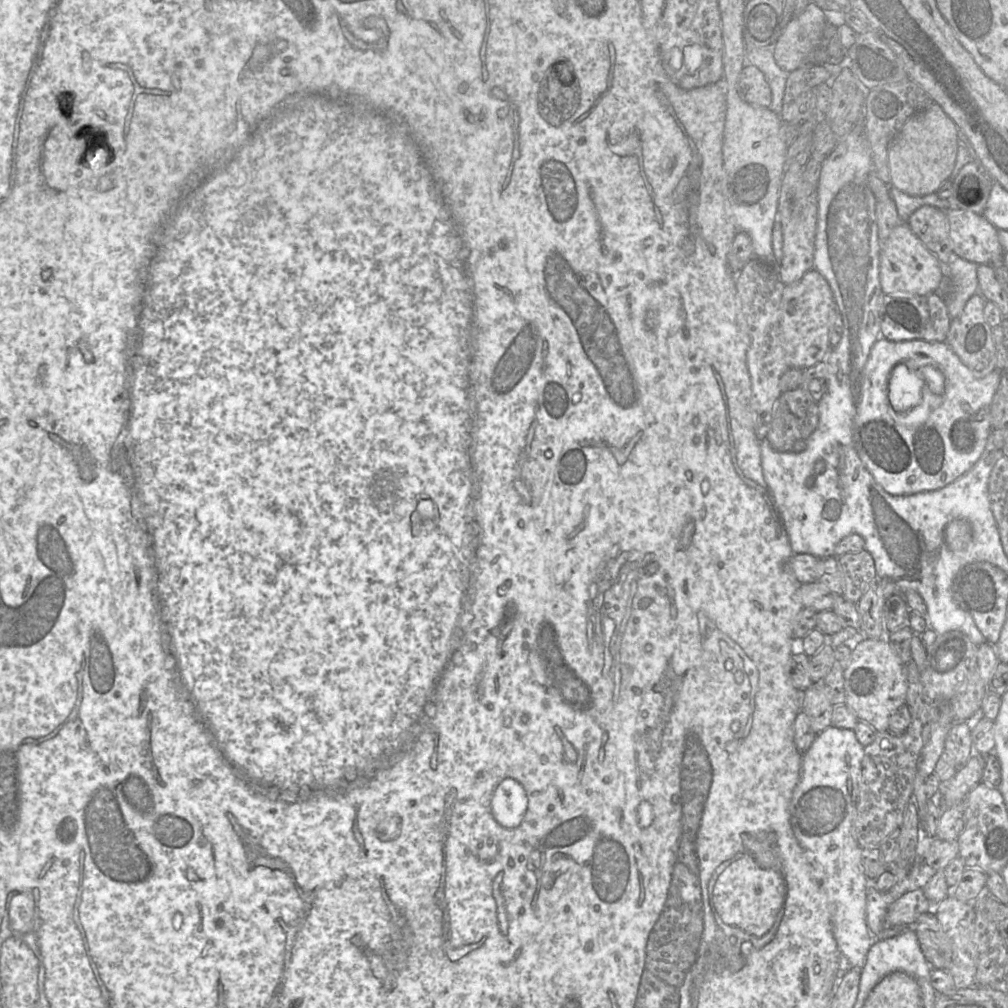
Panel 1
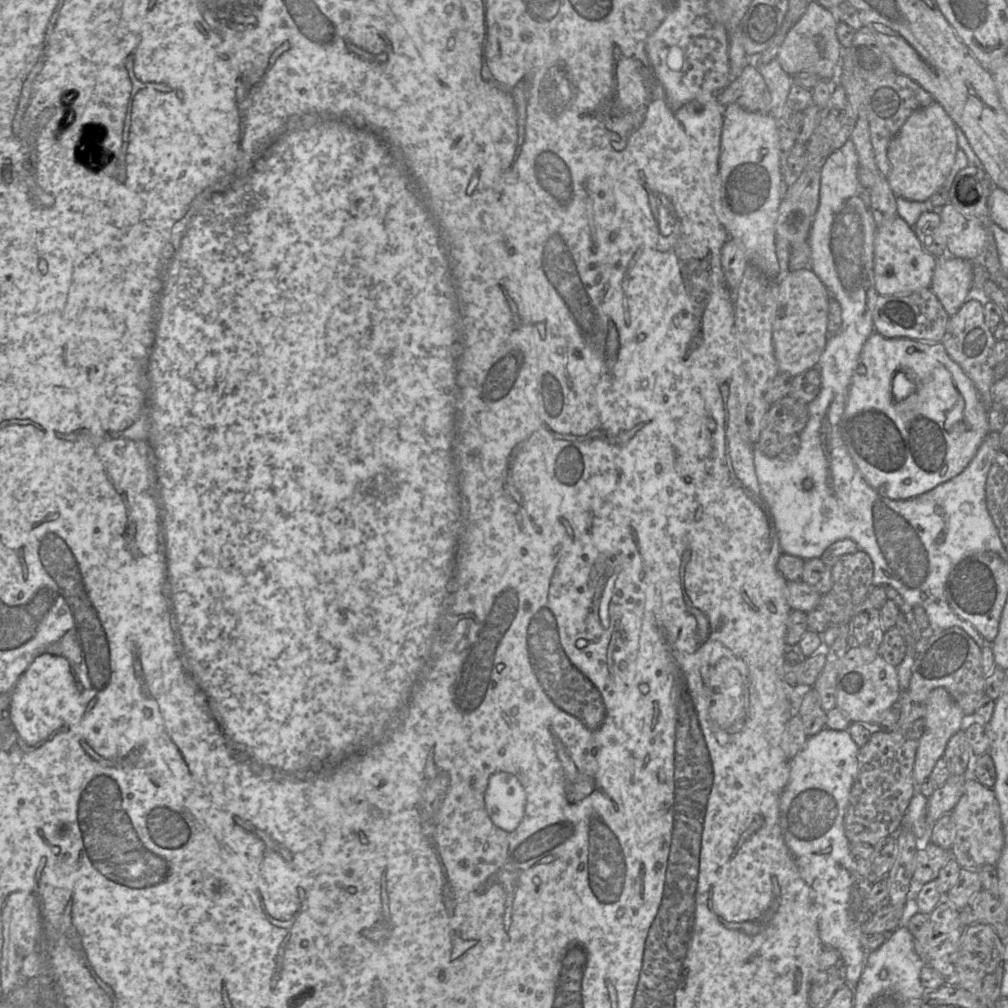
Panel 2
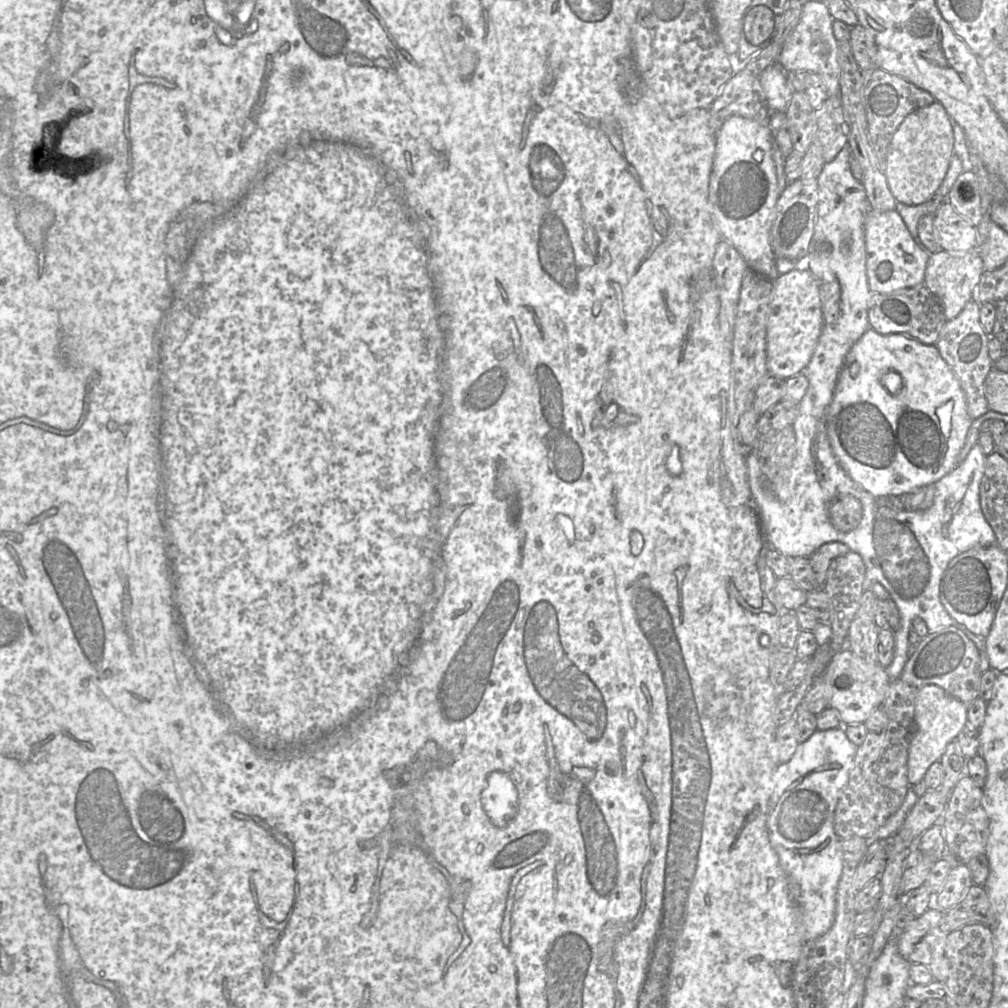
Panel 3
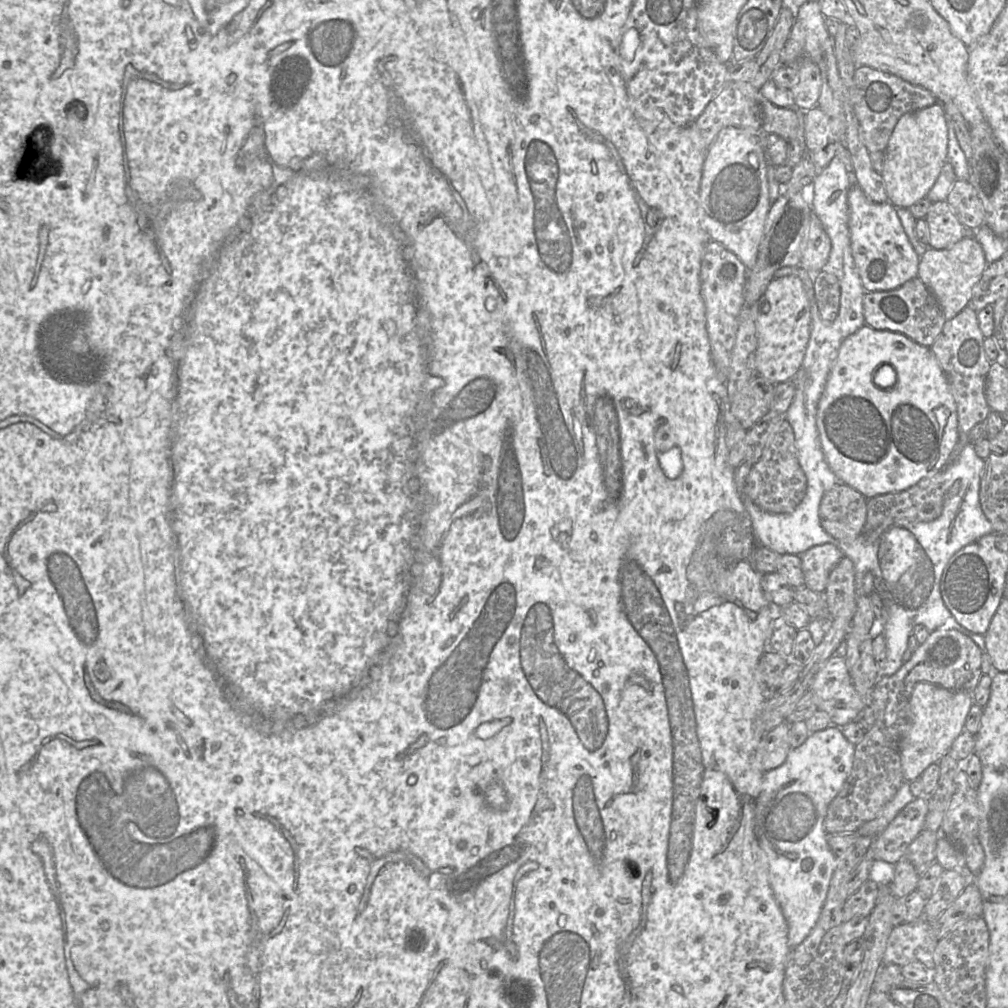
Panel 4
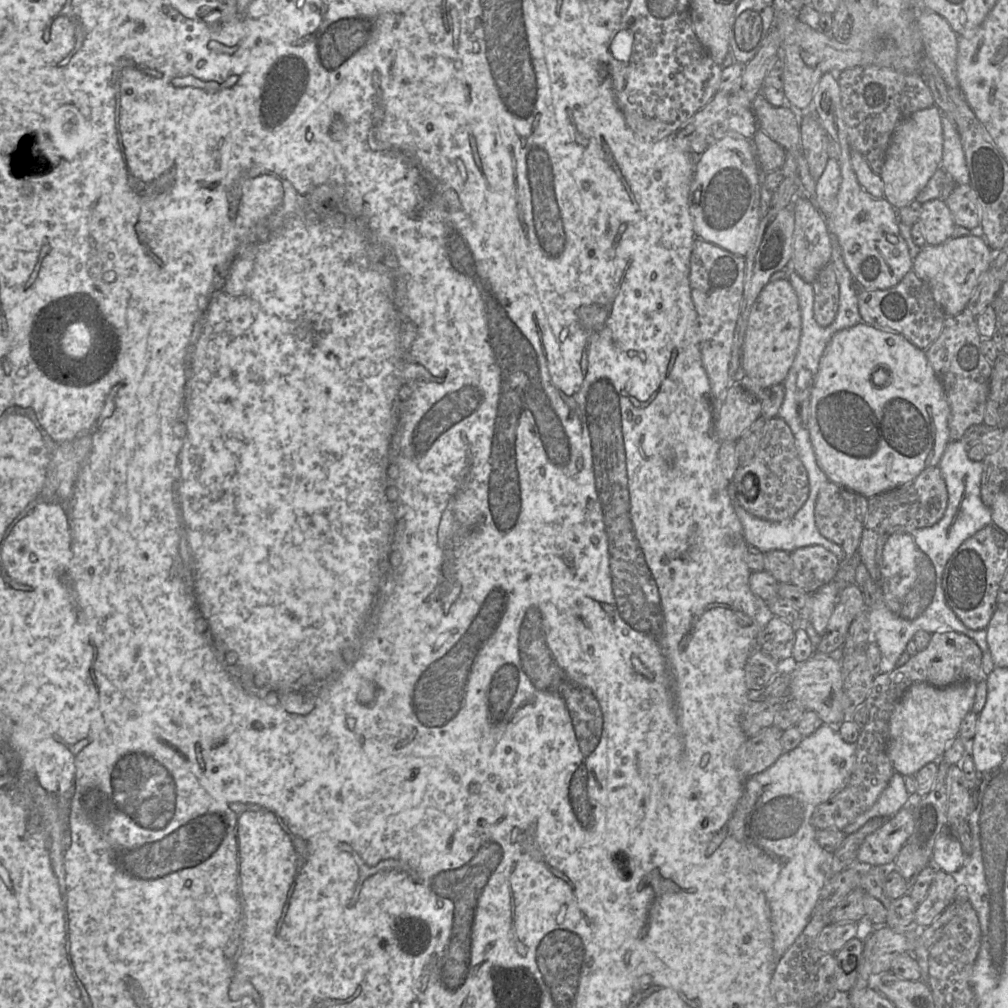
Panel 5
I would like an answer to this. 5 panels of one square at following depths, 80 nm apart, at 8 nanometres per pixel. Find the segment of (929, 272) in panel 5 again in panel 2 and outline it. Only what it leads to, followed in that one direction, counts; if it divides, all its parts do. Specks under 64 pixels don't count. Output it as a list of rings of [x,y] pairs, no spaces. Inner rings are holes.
[[[948,254],[936,259],[930,289],[949,316],[954,315],[968,299],[972,286],[971,261]]]

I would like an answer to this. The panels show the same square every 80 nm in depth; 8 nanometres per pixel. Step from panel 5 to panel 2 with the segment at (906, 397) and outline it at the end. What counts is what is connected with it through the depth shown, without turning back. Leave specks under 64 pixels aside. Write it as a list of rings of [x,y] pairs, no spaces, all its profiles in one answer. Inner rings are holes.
[[[875,331],[861,350],[839,427],[848,453],[864,480],[880,495],[893,500],[916,497],[957,476],[989,433],[988,411],[970,379],[949,357],[941,342],[885,338]],[[897,371],[903,371],[915,384],[914,392],[900,401],[892,394],[892,379]]]

